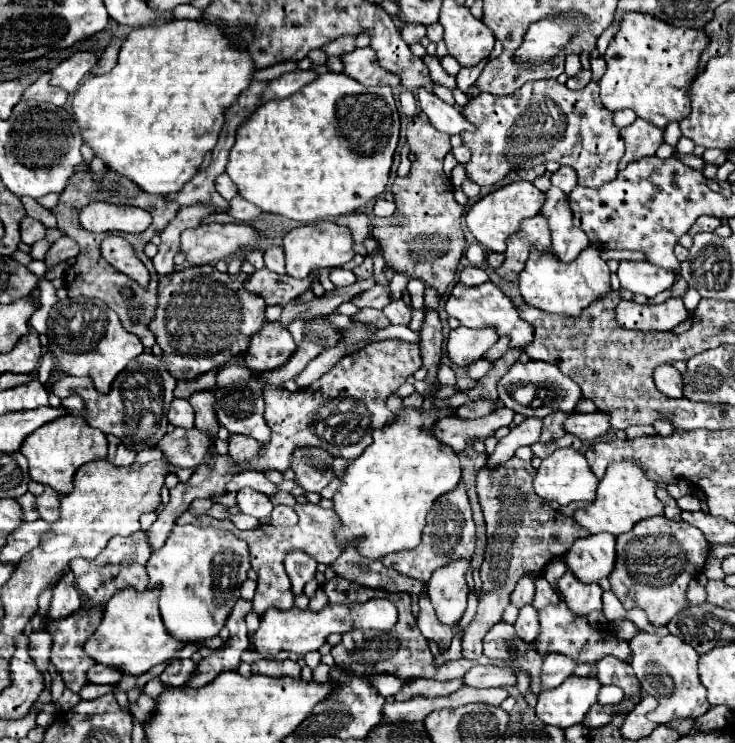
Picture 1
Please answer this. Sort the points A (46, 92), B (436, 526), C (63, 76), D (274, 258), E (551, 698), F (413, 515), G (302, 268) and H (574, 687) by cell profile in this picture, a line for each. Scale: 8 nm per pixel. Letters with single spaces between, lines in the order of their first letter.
A
B
C
D
E H
F
G

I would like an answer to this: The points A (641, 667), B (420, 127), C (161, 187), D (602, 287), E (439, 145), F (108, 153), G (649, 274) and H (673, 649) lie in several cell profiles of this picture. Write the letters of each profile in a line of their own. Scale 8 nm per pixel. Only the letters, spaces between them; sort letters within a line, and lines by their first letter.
A H
B E
C F
D
G

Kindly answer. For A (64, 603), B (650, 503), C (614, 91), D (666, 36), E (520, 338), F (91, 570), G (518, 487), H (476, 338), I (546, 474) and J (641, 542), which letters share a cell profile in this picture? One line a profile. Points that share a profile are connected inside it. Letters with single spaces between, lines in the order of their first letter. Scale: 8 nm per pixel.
A
B
C D
E
F
G
H
I
J

